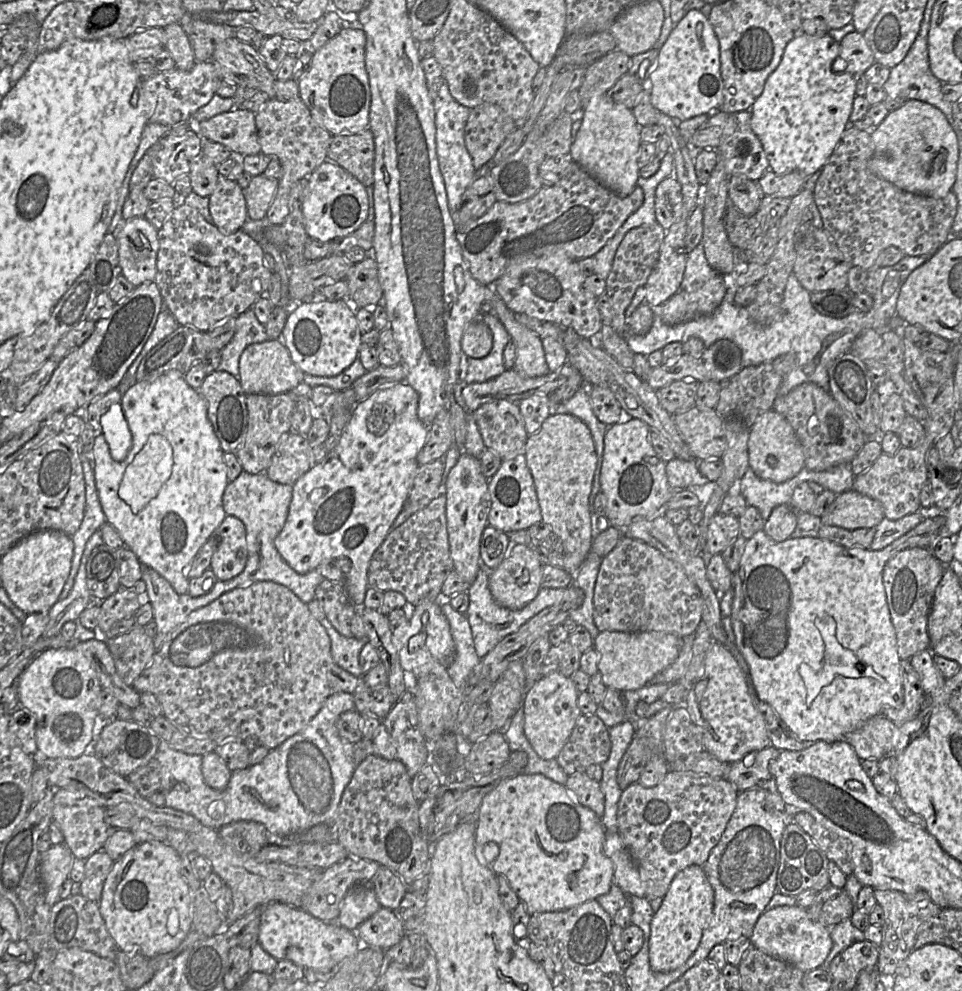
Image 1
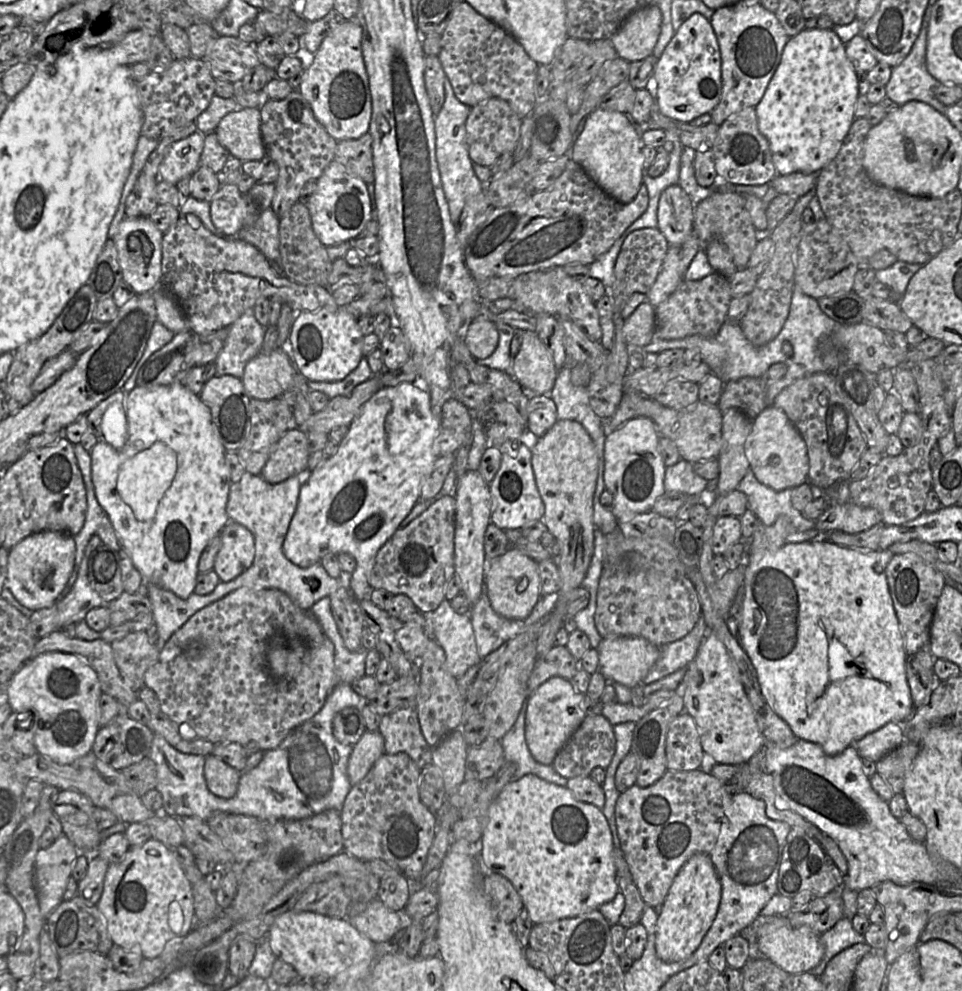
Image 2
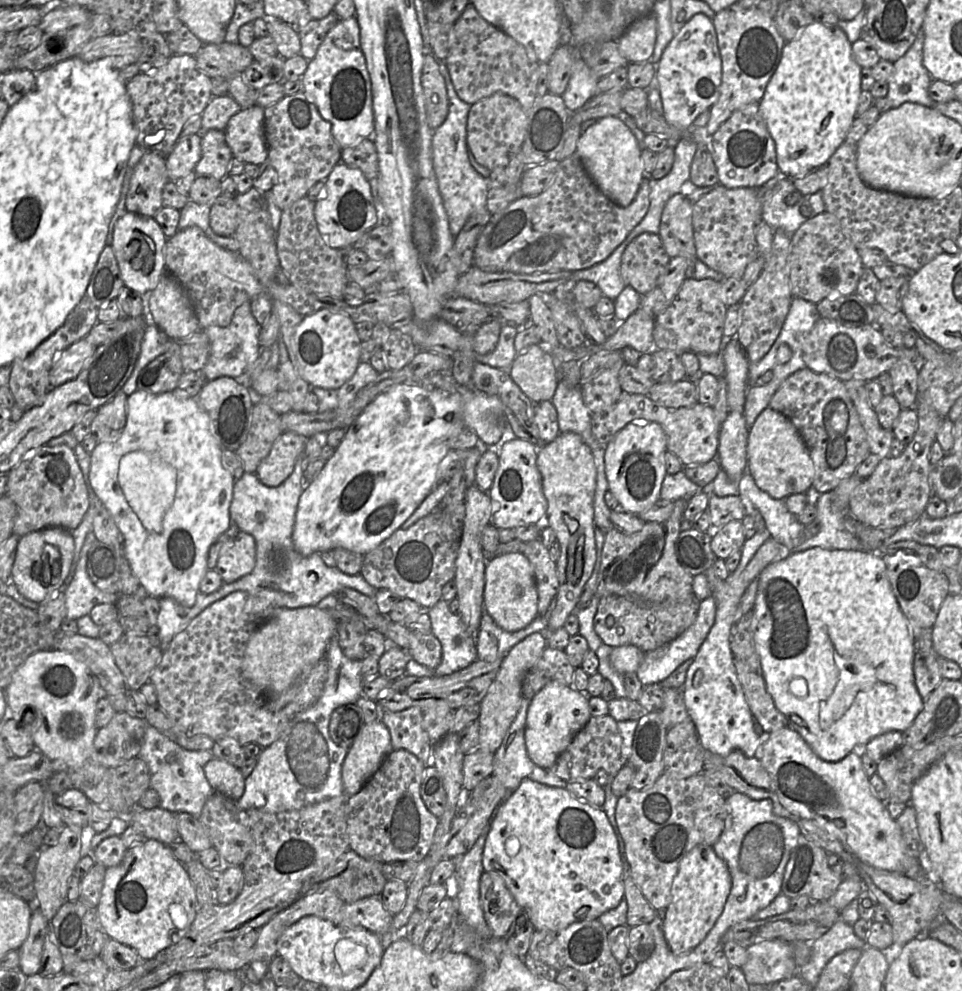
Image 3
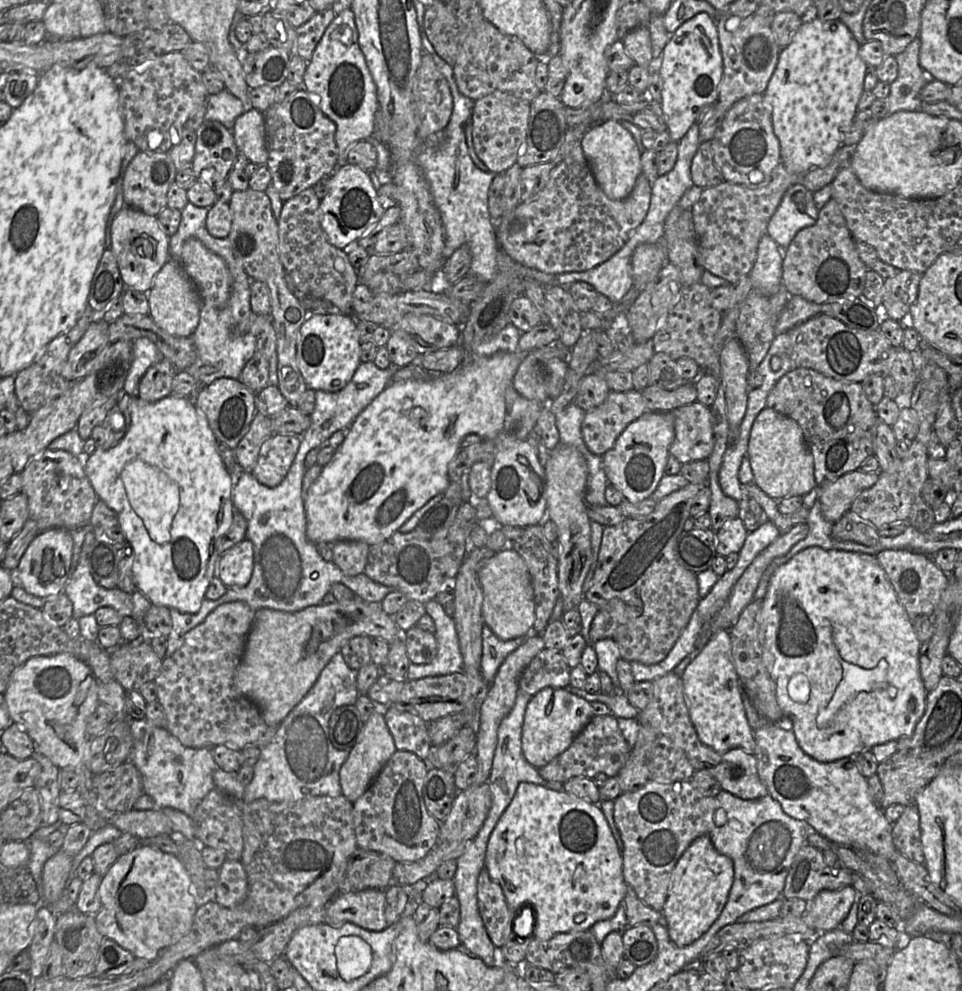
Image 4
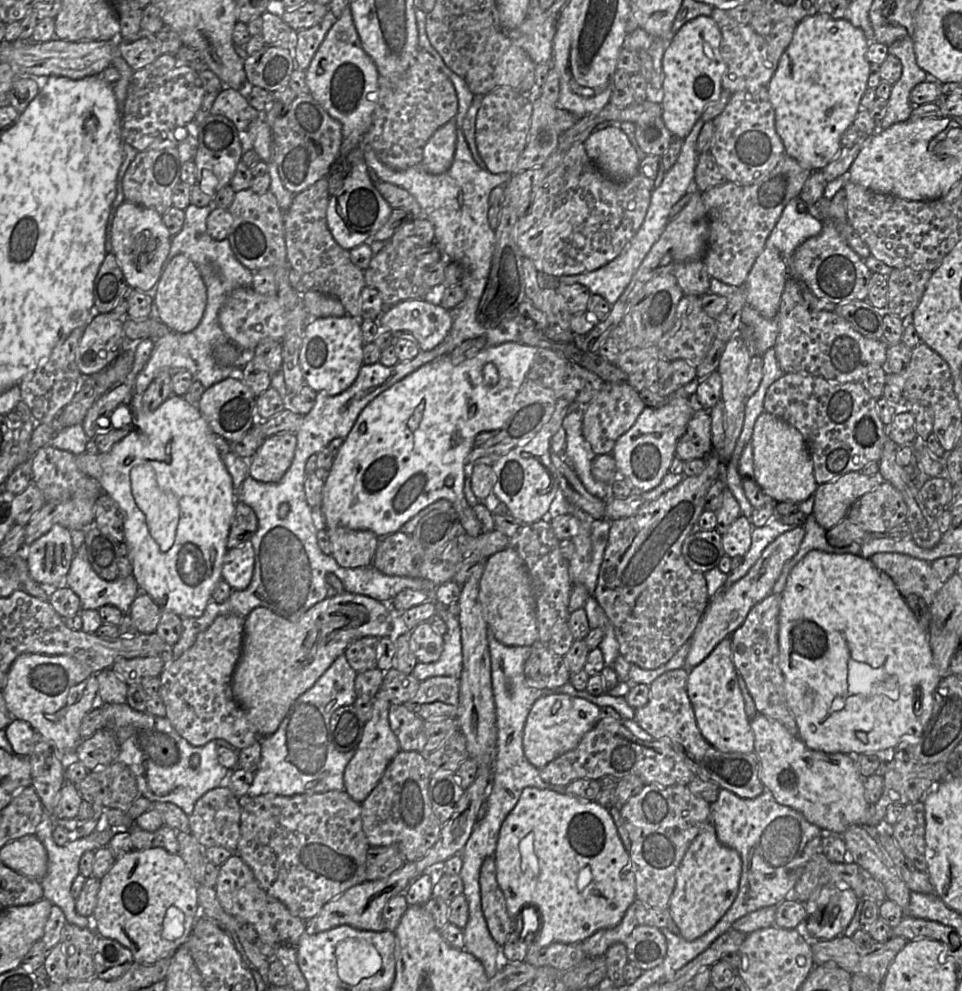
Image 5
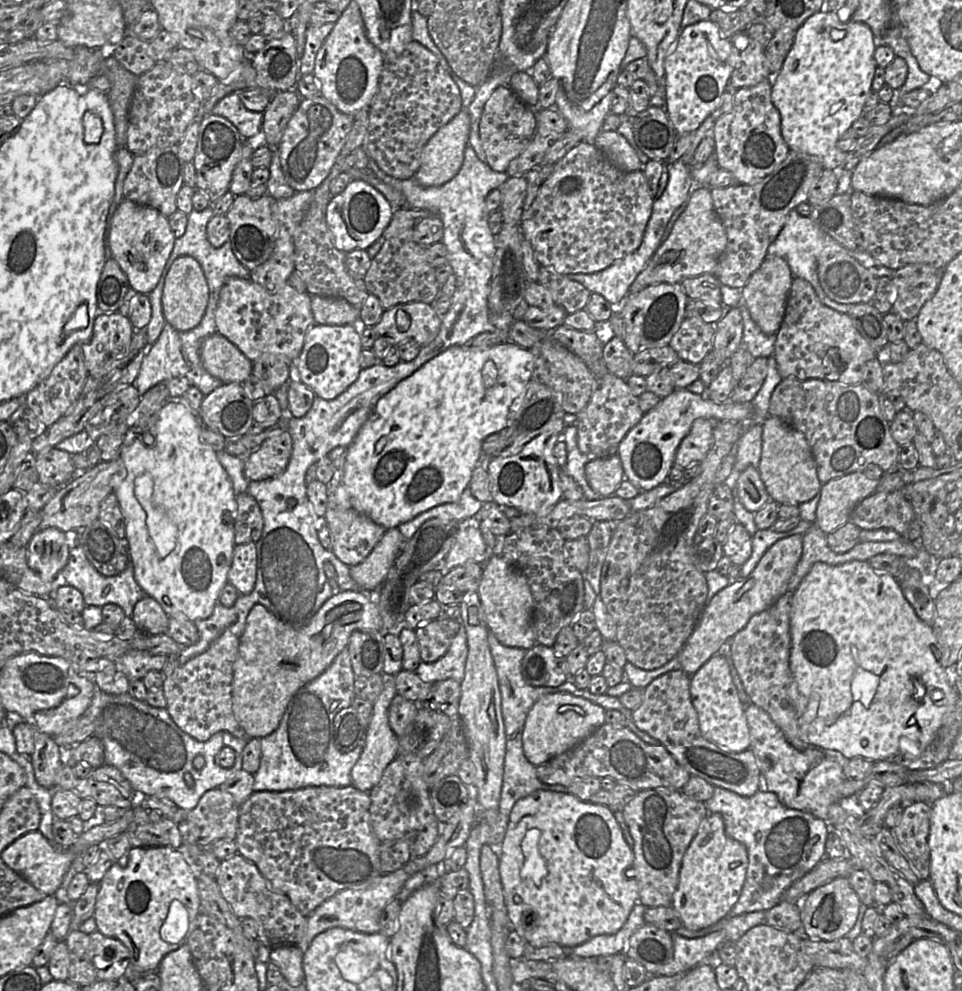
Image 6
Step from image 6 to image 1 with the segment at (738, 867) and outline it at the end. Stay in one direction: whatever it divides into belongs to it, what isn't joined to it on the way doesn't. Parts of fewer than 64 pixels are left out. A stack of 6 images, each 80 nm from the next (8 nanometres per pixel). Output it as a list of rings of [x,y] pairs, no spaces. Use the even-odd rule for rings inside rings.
[[[691,865],[677,873],[672,880],[666,895],[662,899],[662,904],[651,920],[651,930],[649,937],[649,963],[654,972],[669,973],[680,966],[696,951],[703,931],[707,928],[714,907],[714,890],[708,878],[699,865]]]

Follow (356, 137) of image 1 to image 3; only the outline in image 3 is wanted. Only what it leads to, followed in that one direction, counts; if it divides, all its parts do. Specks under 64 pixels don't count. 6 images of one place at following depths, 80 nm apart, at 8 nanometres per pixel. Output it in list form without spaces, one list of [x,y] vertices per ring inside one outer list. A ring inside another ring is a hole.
[[[367,138],[356,145],[341,149],[340,161],[360,169],[367,180],[377,177],[378,157],[376,148],[373,141]]]

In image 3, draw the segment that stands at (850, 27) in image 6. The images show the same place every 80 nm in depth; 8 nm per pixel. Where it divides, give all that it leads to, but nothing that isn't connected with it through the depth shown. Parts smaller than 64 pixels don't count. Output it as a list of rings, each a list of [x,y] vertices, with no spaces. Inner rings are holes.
[[[813,21],[805,26],[796,38],[785,43],[777,68],[771,76],[764,95],[759,102],[759,112],[775,143],[776,162],[779,176],[794,179],[819,167],[825,166],[835,150],[846,140],[848,130],[856,117],[856,109],[862,92],[861,71],[862,67],[857,64],[853,57],[852,43],[849,42],[846,34],[837,25],[822,24]]]

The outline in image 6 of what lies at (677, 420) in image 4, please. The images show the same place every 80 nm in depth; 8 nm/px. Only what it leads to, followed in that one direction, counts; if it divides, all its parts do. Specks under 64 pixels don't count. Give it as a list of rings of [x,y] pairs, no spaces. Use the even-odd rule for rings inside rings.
[[[697,418],[677,448],[674,465],[683,469],[700,463],[712,445],[714,425],[707,418]]]

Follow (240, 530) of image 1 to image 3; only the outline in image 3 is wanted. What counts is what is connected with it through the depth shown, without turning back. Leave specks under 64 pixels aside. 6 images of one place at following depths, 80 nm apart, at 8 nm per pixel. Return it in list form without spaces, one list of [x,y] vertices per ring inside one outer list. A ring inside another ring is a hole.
[[[239,531],[232,541],[221,549],[214,570],[224,583],[232,583],[254,569],[255,557],[254,538],[246,532]]]

